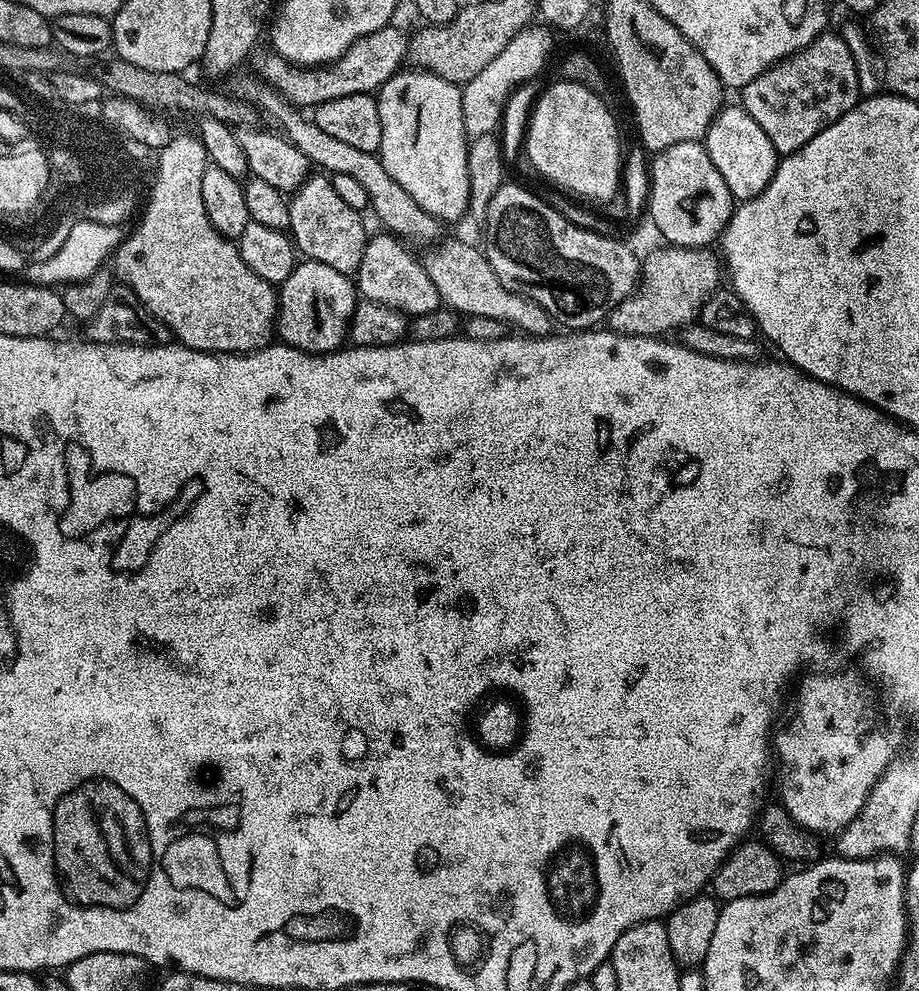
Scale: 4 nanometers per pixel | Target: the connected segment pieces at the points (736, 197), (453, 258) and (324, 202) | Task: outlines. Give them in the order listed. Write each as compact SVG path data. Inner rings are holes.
M739 103L730 104L721 107L719 114L712 119L702 143L706 154L710 154L710 162L714 162L718 174L722 174L733 201L743 202L766 190L770 178L776 173L778 153L774 150L774 142L766 138L762 126L750 118L745 108Z
M446 240L425 251L428 253L423 253L422 263L426 274L430 274L430 282L434 282L434 290L438 290L441 301L447 307L464 318L477 316L500 319L525 336L553 335L552 315L542 310L538 302L506 290L498 274L494 274L494 266L490 266L488 257L477 245L475 248L464 240Z
M324 174L309 175L302 187L291 193L288 209L290 235L297 253L314 262L331 266L343 276L355 277L358 266L362 266L362 252L366 250L370 232L364 229L365 217L342 202L331 179Z

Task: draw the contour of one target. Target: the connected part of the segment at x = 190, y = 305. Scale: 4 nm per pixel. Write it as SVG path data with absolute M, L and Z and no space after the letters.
M173 135L172 141L165 148L159 149L158 156L160 156L160 161L154 164L156 171L154 185L161 189L161 192L153 194L143 205L142 213L144 212L144 217L141 218L140 225L125 240L121 239L119 241L118 247L114 252L114 260L116 258L114 272L118 277L119 283L123 287L129 288L131 292L135 292L137 298L144 303L150 315L156 316L162 321L168 328L169 333L185 348L192 348L195 352L214 352L217 354L247 354L257 352L260 348L267 348L269 344L273 343L276 331L278 292L273 285L267 284L262 278L258 278L258 274L254 274L254 270L250 270L250 266L246 266L246 262L242 262L239 247L229 237L223 236L218 230L214 230L214 226L206 214L206 206L202 206L202 174L210 167L210 161L208 151L202 146L199 135Z

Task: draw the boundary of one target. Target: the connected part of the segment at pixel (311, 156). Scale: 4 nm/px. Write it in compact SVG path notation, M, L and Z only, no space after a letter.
M255 75L252 76L244 76L241 80L234 81L232 89L230 89L231 95L237 100L248 101L253 108L259 110L263 115L265 112L277 124L275 127L283 136L294 146L298 146L298 150L302 150L302 154L306 154L309 165L316 167L317 164L320 167L317 169L328 174L333 172L350 174L350 178L357 179L366 189L370 212L373 212L380 219L380 224L384 227L381 229L410 242L417 240L420 244L428 244L424 246L435 245L441 239L441 221L435 220L430 214L426 214L426 210L422 210L422 206L418 206L418 202L414 202L414 198L410 198L410 194L406 194L406 190L402 190L402 186L398 186L398 182L394 182L394 178L390 178L390 174L386 174L386 166L382 166L377 153L357 150L354 146L349 146L348 143L342 142L330 134L325 134L316 125L315 119L308 117L307 120L304 117L307 115L295 104L291 104L283 96L278 95L275 88L261 82Z

